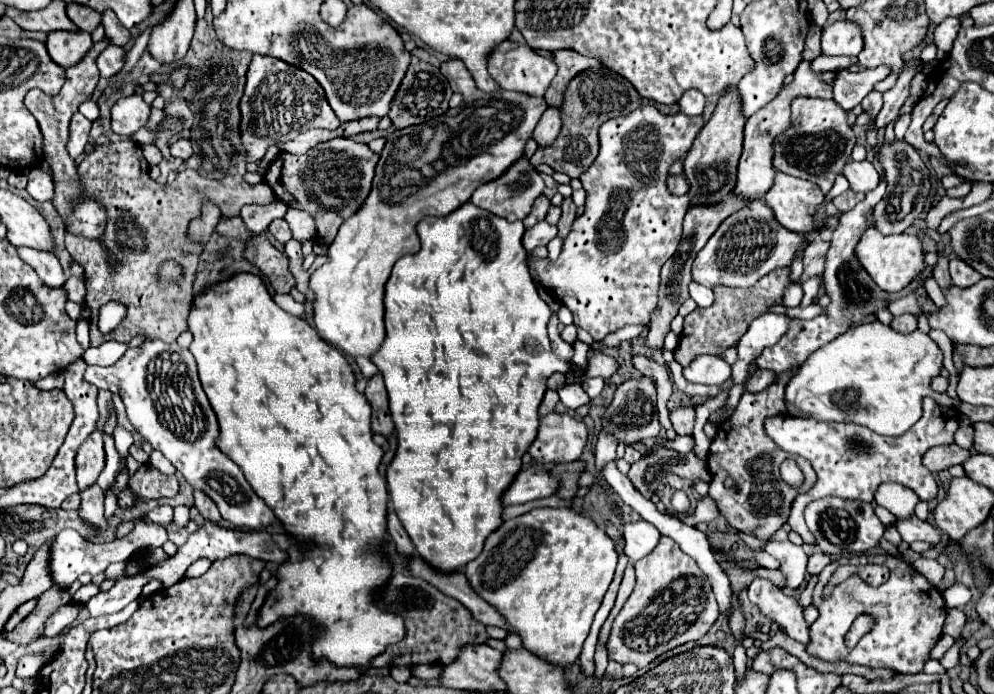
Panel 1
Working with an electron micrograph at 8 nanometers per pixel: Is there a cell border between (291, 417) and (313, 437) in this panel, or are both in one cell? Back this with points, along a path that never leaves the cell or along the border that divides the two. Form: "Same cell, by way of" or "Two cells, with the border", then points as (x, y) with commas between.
Same cell, by way of (304, 427)

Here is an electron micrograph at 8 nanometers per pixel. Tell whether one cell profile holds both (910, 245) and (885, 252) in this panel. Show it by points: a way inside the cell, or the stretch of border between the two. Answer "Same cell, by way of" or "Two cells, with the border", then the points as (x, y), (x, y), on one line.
Same cell, by way of (897, 251)

